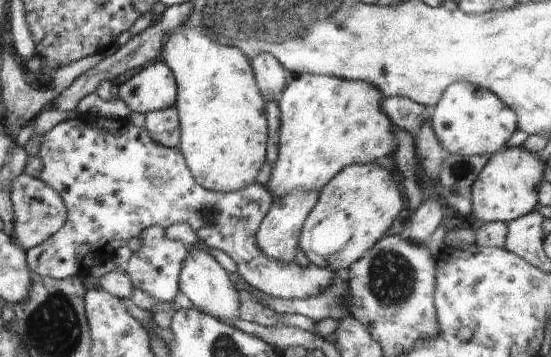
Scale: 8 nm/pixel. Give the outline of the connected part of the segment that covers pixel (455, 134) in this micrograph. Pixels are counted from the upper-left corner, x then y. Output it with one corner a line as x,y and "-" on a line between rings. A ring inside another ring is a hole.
455,82
447,87
433,108
430,122
446,155
457,154
463,157
492,156
494,153
505,149
510,137
518,130
517,114
506,103
503,103
502,99
499,99
492,91
469,82

